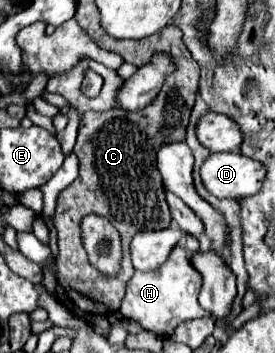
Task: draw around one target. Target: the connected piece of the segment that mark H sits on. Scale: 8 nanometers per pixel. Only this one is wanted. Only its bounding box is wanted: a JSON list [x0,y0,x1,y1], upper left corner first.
[123,245,209,335]

